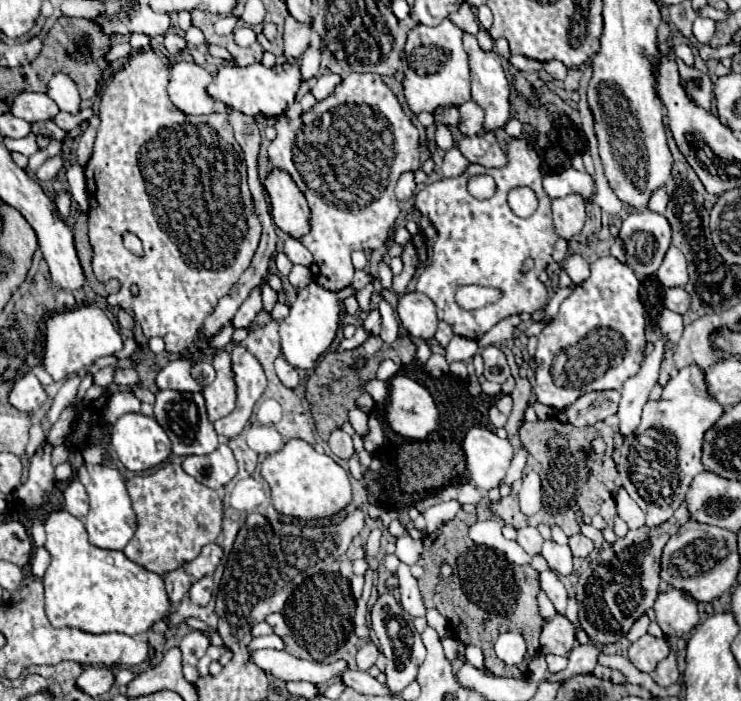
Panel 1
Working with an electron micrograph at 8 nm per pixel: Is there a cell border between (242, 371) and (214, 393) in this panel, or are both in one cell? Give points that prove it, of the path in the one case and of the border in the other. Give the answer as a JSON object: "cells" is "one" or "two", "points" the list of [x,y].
{"cells":"two","points":[[213,424],[217,420],[229,416],[235,409],[236,388],[231,370],[230,353]]}

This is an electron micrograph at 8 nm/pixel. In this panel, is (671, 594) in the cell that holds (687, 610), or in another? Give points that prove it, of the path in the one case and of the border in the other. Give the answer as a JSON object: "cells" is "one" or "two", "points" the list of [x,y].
{"cells":"one","points":[[679,603]]}

